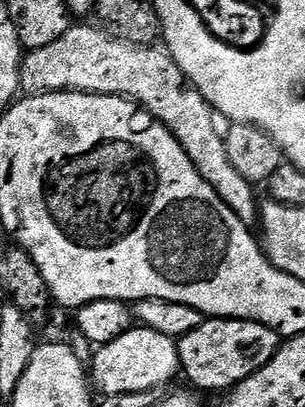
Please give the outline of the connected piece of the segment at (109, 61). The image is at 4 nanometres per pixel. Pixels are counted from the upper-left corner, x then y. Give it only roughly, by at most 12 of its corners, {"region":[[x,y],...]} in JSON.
{"region":[[73,24],[29,50],[29,95],[127,98],[173,134],[239,218],[253,183],[167,49]]}

